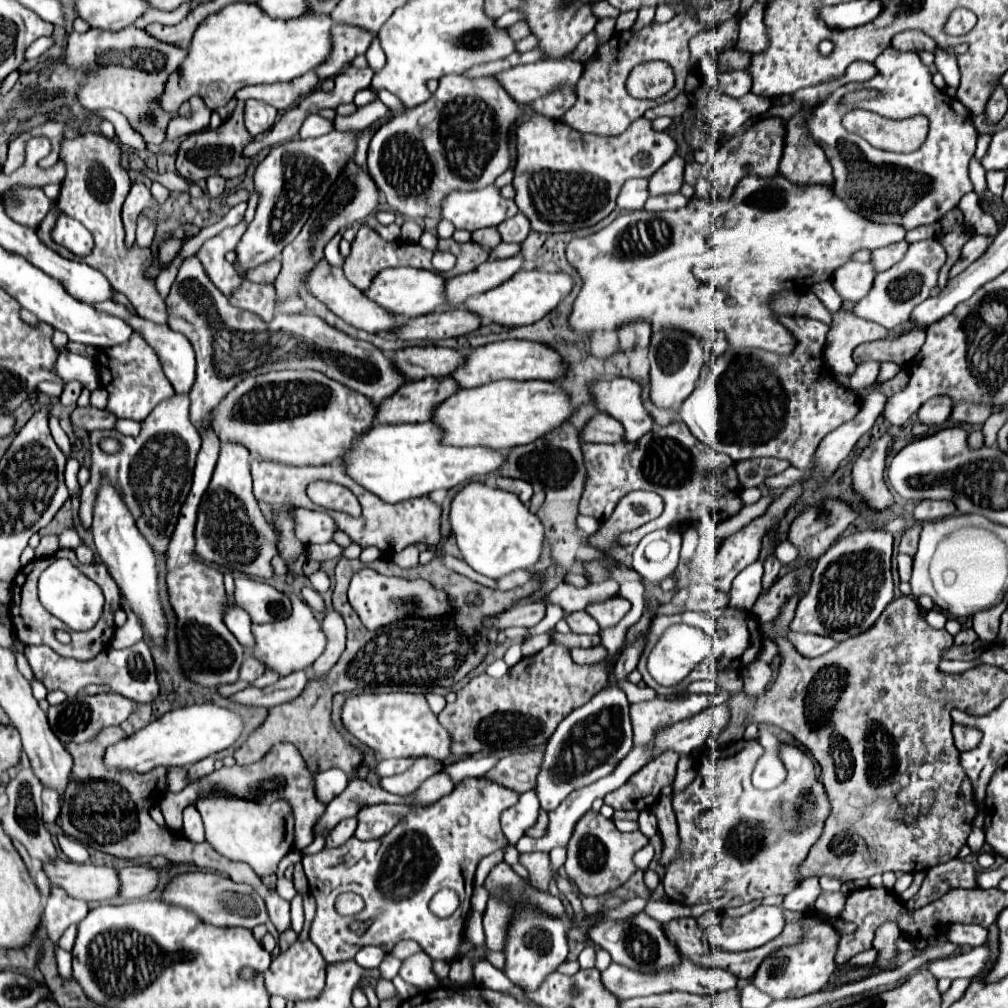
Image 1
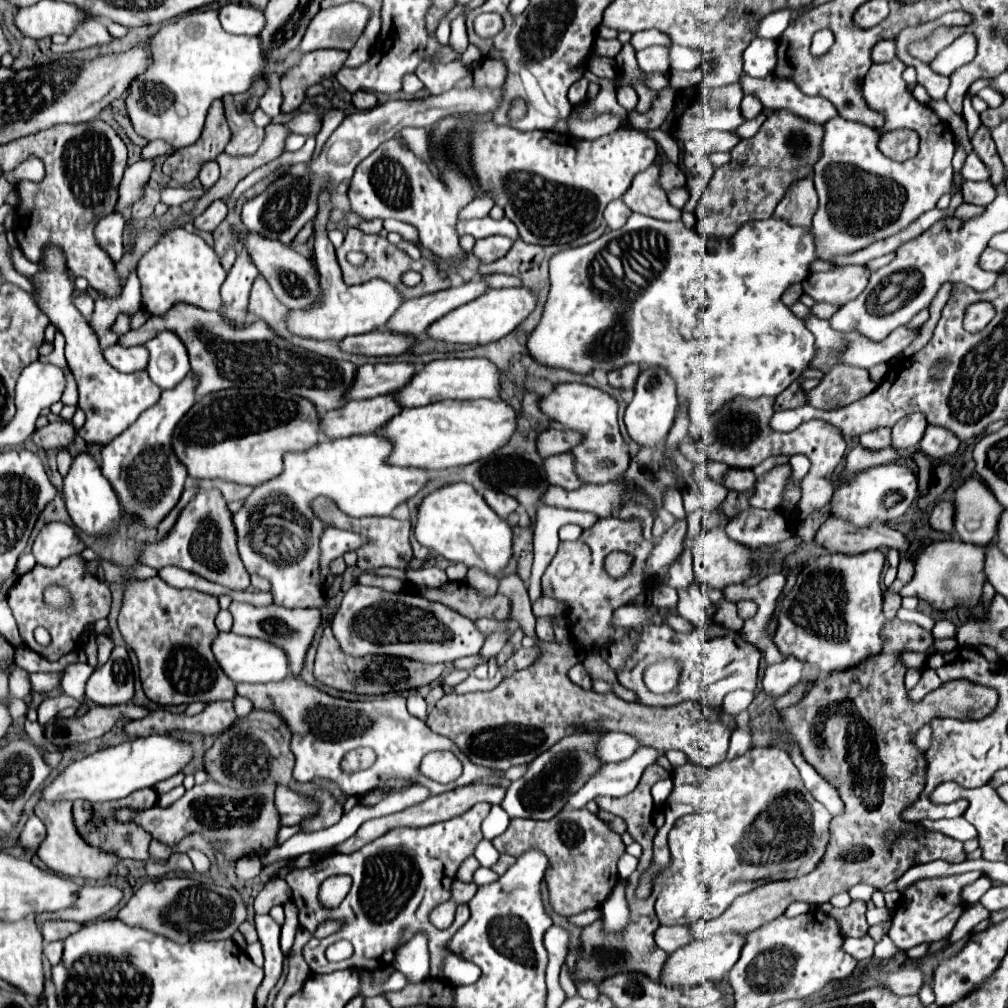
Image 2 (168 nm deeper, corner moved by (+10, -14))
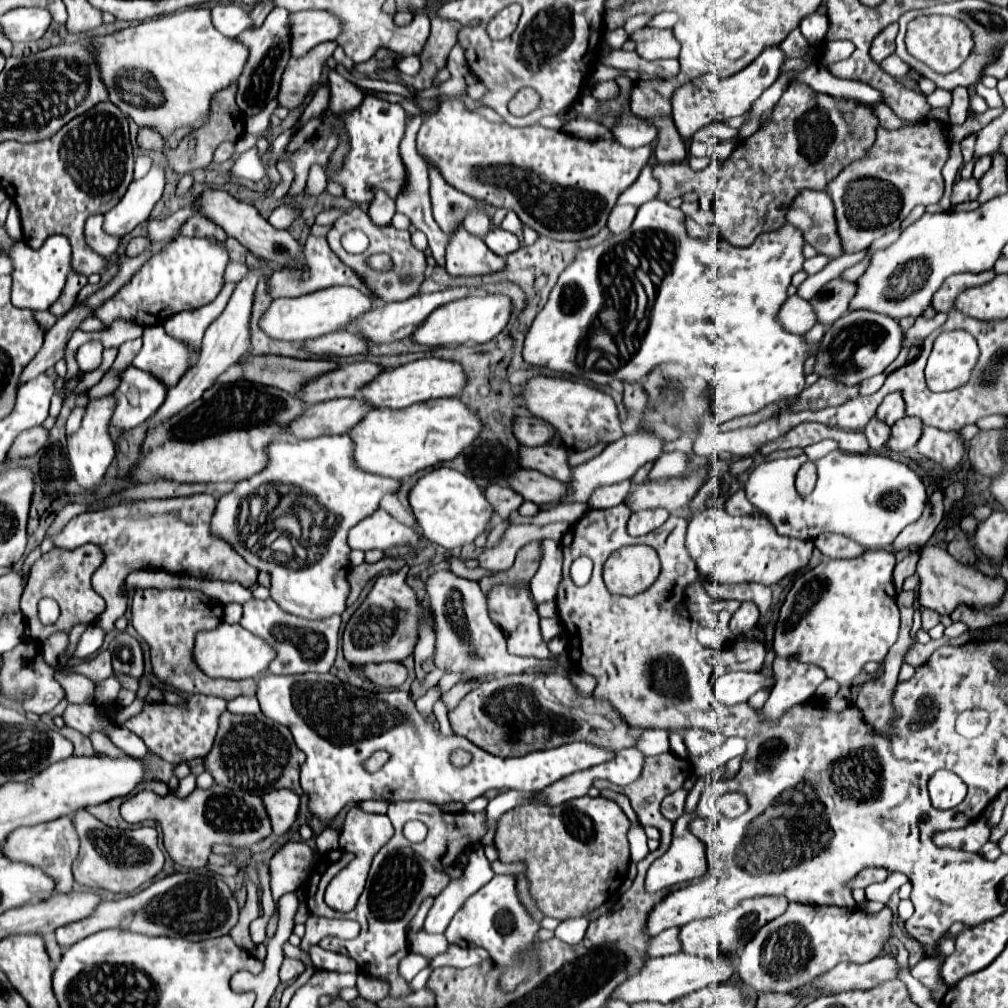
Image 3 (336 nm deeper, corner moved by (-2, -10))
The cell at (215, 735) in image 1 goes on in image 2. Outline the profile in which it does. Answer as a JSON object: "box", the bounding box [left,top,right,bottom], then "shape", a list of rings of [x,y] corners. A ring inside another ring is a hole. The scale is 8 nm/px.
{"box":[40,736,192,802],"shape":[[[146,736],[136,738],[94,754],[84,756],[68,764],[54,780],[50,780],[40,798],[46,802],[60,802],[60,800],[88,800],[88,802],[108,802],[120,800],[140,788],[152,788],[156,782],[174,776],[180,772],[192,758],[192,748],[184,742],[178,742],[170,736]]]}

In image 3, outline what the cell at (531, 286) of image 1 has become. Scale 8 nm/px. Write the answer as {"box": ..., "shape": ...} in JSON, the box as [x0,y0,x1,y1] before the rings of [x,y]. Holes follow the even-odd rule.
{"box":[412,294,512,346],"shape":[[[484,294],[484,296],[466,296],[464,300],[446,304],[432,312],[432,318],[412,334],[412,340],[424,346],[460,346],[460,344],[484,344],[496,338],[508,324],[512,314],[512,300],[504,294]]]}

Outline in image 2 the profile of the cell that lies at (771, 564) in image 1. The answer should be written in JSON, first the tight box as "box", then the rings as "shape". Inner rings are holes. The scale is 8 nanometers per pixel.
{"box":[726,510,790,548],"shape":[[[742,510],[728,524],[726,534],[744,546],[756,548],[762,544],[778,544],[790,538],[786,520],[778,512]]]}

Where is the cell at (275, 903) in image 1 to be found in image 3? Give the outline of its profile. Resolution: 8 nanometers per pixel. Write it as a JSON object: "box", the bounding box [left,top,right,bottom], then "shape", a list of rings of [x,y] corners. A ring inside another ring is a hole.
{"box":[280,958,304,982],"shape":[[[284,958],[282,968],[280,968],[280,982],[292,982],[292,980],[298,978],[302,972],[304,972],[302,960],[296,960],[296,958]]]}

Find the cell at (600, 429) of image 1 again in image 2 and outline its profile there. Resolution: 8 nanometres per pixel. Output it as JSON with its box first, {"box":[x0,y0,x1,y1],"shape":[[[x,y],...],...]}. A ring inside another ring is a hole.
{"box":[536,428,580,456],"shape":[[[546,428],[536,438],[536,446],[538,446],[540,456],[552,456],[552,454],[570,452],[578,442],[580,442],[580,436],[576,432],[556,430],[556,428]]]}

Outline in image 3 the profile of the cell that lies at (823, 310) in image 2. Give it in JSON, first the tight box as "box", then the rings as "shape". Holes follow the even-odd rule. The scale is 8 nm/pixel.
{"box":[780,296,816,334],"shape":[[[790,296],[780,310],[780,322],[792,334],[806,334],[816,324],[816,312],[810,302],[800,296]]]}

